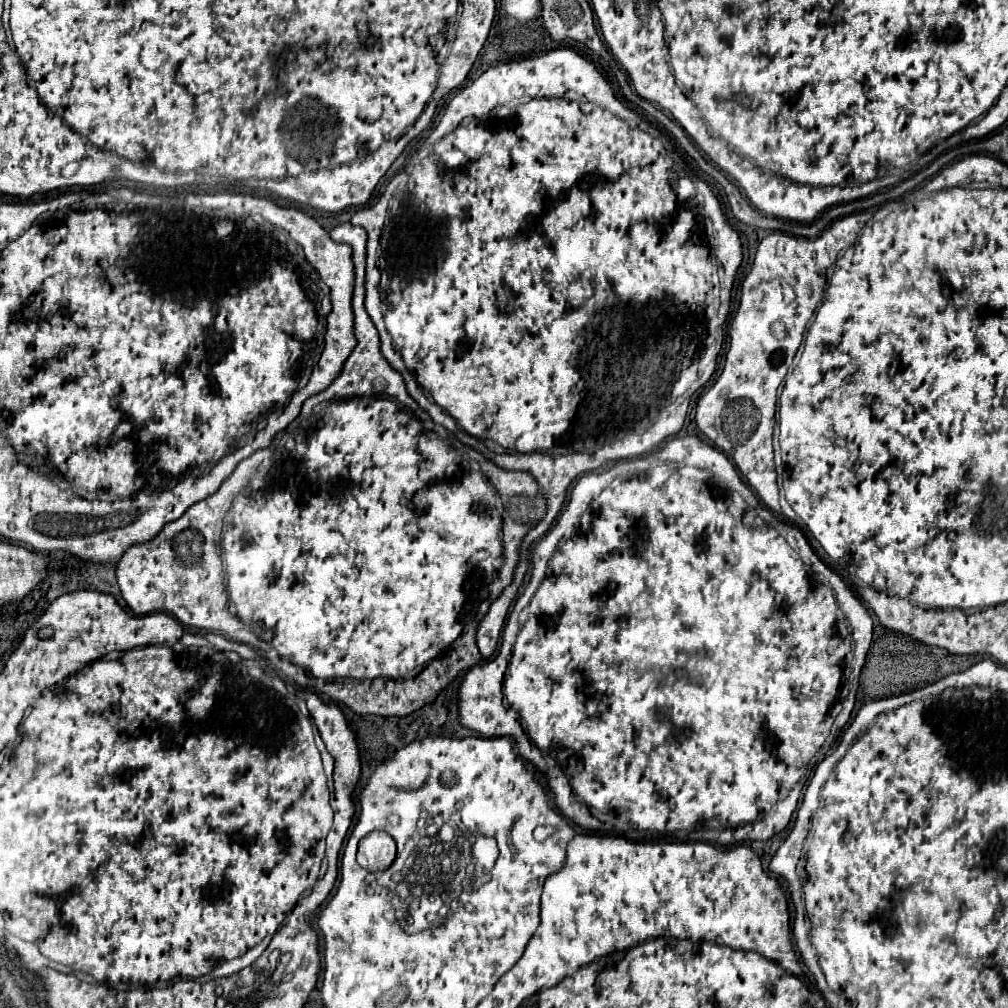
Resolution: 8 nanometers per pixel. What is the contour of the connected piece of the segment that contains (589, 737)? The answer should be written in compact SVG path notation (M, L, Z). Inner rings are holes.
M687 435L673 437L671 442L665 444L665 448L649 454L647 458L629 459L633 458L607 462L607 465L599 470L579 474L569 484L567 494L570 494L570 500L560 518L558 517L555 528L541 540L541 544L537 542L533 546L531 580L525 586L523 594L517 598L513 612L509 614L509 620L501 634L499 654L493 660L487 660L487 662L481 662L481 664L469 668L461 680L459 722L461 722L461 726L475 730L487 738L493 738L493 736L513 738L516 742L518 757L537 766L543 774L549 770L545 757L553 758L561 766L563 774L569 778L569 782L565 782L565 778L561 778L561 774L559 774L559 776L551 776L547 780L551 792L555 794L555 804L569 820L579 824L583 830L595 830L595 816L591 816L591 812L589 812L589 808L595 808L599 812L605 812L605 814L629 824L635 830L673 832L673 830L701 828L701 830L719 830L721 832L725 828L739 826L733 830L725 830L725 846L739 844L745 840L769 840L773 834L781 832L789 824L791 814L797 808L801 786L795 786L795 784L805 774L805 767L806 775L808 775L811 767L815 765L815 760L825 757L825 753L832 748L831 744L834 744L841 734L842 730L840 729L850 720L851 712L848 712L848 704L845 708L846 702L841 701L852 688L859 687L862 670L847 669L847 664L851 660L851 638L855 640L855 664L861 668L865 662L865 654L871 646L871 630L873 630L871 616L869 616L867 608L861 604L861 600L849 588L845 588L845 582L813 554L813 550L807 544L807 540L803 538L803 534L795 526L781 522L781 530L785 530L785 538L789 538L789 542L793 542L793 548L805 558L805 562L809 562L813 566L813 570L817 570L817 574L821 574L829 580L837 598L833 598L833 592L815 592L817 574L811 568L807 568L807 564L787 544L787 540L775 528L769 528L765 524L765 520L757 514L757 510L751 508L751 506L761 504L761 500L747 488L747 484L743 484L733 462L717 448L709 446L707 442L699 440L697 436ZM835 600L839 602L841 608L837 606ZM504 697L508 707L503 704ZM573 792L589 808L581 806L581 802L577 802L577 798L573 798Z

